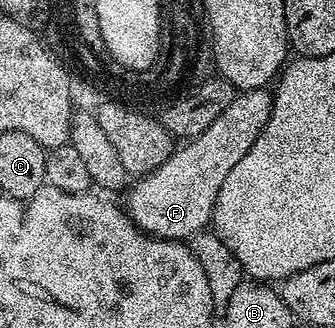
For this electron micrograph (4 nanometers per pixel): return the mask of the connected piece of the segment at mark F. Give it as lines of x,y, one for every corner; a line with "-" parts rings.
266,88
235,93
228,108
200,136
179,145
160,168
141,175
135,181
138,183
129,187
130,195
124,201
124,209
134,225
154,238
175,240
188,240
207,229
214,217
216,196
224,188
224,179
240,164
244,152
256,144
256,136
264,132
273,103
274,95

